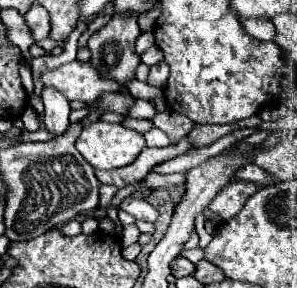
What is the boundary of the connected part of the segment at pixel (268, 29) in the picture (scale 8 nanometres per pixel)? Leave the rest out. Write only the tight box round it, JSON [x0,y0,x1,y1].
[242,20,274,40]

